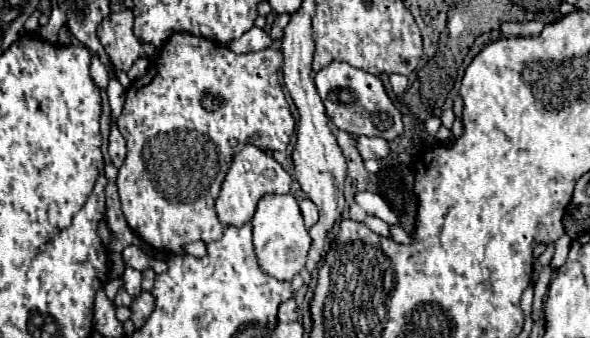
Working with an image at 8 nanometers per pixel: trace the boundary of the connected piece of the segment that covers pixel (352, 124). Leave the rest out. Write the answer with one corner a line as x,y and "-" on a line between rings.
331,61
315,75
315,85
325,105
325,111
337,129
357,137
359,135
383,137
387,141
393,141
395,137
403,135
401,113
394,102
387,97
383,83
377,75
355,69
343,61

